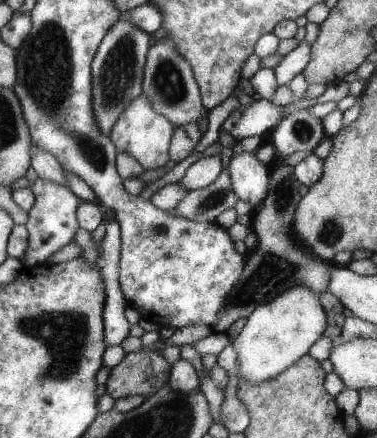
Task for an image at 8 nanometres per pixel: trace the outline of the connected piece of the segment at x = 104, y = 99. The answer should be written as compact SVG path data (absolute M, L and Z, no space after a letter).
M122 16L106 33L91 62L91 105L97 129L111 139L118 117L136 97L143 94L143 68L150 46L150 34L136 28Z

